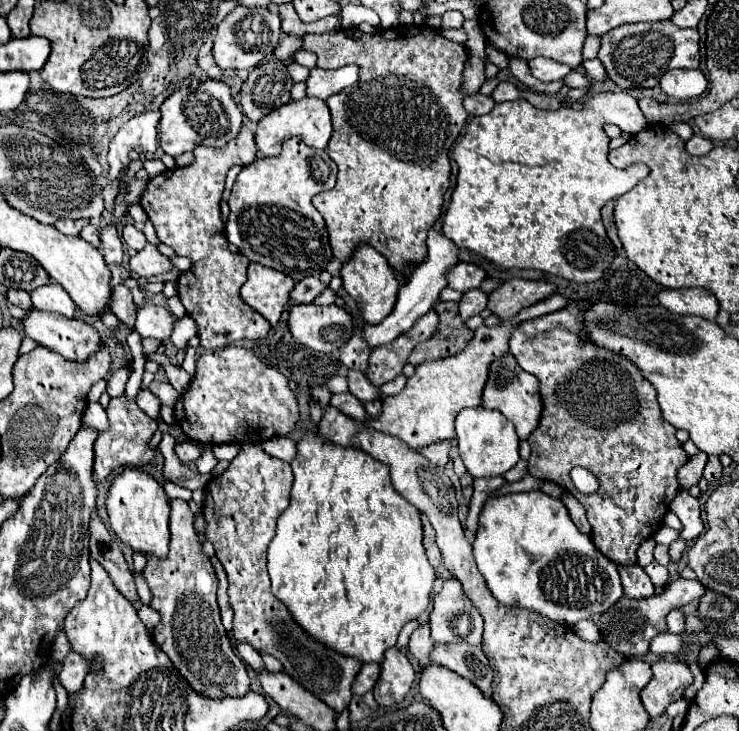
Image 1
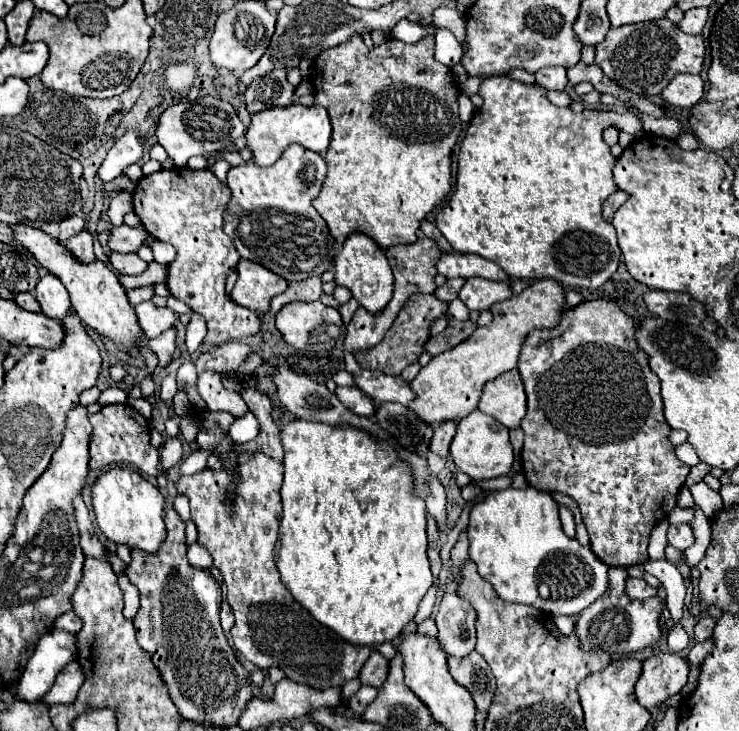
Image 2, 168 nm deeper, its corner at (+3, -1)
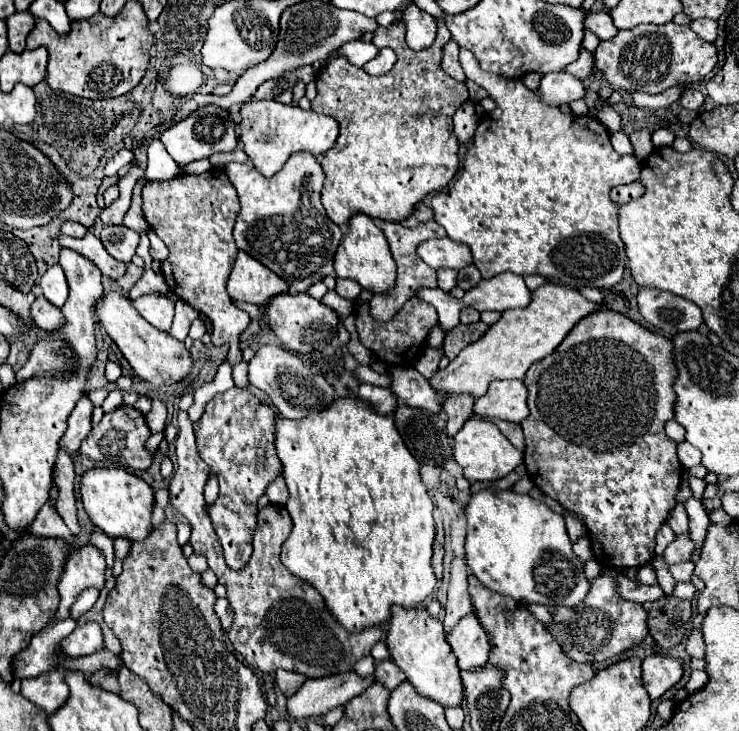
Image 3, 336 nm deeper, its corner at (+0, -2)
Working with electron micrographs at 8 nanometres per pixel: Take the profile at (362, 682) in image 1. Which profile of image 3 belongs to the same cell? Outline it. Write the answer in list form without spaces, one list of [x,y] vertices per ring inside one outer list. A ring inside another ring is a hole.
[[[385,659],[385,661],[375,663],[375,679],[377,679],[377,683],[381,683],[389,691],[393,691],[403,681],[407,681],[407,675],[391,659]]]

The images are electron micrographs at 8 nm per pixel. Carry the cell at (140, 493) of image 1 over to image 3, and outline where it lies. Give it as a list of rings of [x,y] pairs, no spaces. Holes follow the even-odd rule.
[[[95,467],[81,475],[79,495],[83,509],[91,517],[93,525],[105,531],[111,539],[125,537],[129,541],[143,541],[151,533],[151,513],[153,513],[153,489],[137,475],[125,469]]]

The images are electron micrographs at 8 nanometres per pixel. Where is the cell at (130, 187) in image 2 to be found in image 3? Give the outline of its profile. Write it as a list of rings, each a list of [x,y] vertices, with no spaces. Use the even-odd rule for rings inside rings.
[[[118,175],[104,177],[97,193],[97,203],[99,207],[105,207],[103,194],[109,187],[111,187],[111,185],[117,184],[119,182],[119,179],[120,178]]]

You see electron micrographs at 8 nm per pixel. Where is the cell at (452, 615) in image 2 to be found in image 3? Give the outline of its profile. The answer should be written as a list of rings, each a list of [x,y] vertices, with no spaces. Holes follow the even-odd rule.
[[[475,613],[463,617],[447,637],[461,671],[475,671],[489,661],[489,639]]]

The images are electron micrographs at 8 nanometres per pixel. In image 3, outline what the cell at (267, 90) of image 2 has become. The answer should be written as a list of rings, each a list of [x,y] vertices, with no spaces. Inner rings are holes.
[[[287,71],[271,81],[265,81],[255,91],[253,99],[275,99],[281,103],[293,103],[293,85],[299,81],[297,71]]]

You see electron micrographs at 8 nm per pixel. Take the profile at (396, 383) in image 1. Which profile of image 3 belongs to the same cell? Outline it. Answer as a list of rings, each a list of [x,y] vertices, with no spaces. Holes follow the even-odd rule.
[[[427,347],[427,349],[421,351],[421,355],[419,355],[417,363],[415,363],[415,369],[417,369],[423,377],[431,379],[431,377],[435,375],[435,371],[439,369],[441,357],[443,357],[443,347],[437,347],[437,349]]]

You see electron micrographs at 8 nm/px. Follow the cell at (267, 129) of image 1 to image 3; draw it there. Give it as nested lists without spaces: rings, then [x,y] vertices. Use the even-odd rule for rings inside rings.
[[[247,101],[241,107],[241,117],[239,137],[243,141],[243,151],[265,177],[273,177],[281,171],[285,161],[297,151],[309,151],[313,155],[327,153],[335,145],[339,133],[339,125],[333,117],[317,115],[299,105],[285,105],[279,101]]]

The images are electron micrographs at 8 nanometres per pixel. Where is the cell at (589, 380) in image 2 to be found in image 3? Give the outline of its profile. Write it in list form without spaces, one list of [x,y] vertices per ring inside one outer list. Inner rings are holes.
[[[603,309],[599,313],[591,313],[591,317],[581,319],[571,333],[563,339],[563,343],[545,359],[533,363],[525,375],[525,385],[529,391],[527,397],[527,405],[529,405],[529,417],[521,421],[521,429],[525,435],[525,467],[527,467],[527,477],[533,481],[535,487],[539,487],[547,497],[559,501],[565,509],[581,515],[585,519],[587,531],[589,531],[589,539],[591,539],[591,549],[593,549],[593,557],[595,561],[599,561],[599,565],[603,565],[605,569],[617,569],[617,571],[625,571],[631,567],[641,567],[651,563],[653,555],[655,555],[655,533],[657,529],[667,521],[669,511],[675,507],[675,495],[679,491],[679,483],[681,483],[681,473],[683,467],[677,459],[677,443],[673,439],[667,437],[665,433],[665,423],[669,419],[673,419],[675,415],[675,377],[677,377],[677,369],[675,369],[675,359],[673,359],[673,345],[667,337],[653,333],[645,327],[641,327],[639,323],[631,321],[629,317],[615,313],[611,309]]]

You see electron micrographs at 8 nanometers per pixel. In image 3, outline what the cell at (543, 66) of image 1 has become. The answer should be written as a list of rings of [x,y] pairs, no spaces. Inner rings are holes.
[[[559,71],[559,73],[547,73],[541,79],[541,85],[539,85],[537,93],[539,93],[543,103],[561,107],[561,105],[567,105],[571,101],[583,99],[585,97],[585,87],[577,77],[573,77],[565,71]]]

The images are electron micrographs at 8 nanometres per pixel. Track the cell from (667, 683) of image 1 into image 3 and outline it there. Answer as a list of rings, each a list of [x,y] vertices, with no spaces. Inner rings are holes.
[[[655,653],[643,661],[643,685],[651,699],[659,699],[683,677],[683,661],[673,655]]]

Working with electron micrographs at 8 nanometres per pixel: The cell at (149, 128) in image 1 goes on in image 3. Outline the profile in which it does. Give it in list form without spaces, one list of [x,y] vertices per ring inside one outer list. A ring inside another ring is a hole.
[[[121,149],[117,151],[105,165],[105,175],[115,175],[123,165],[127,165],[129,161],[133,161],[133,151],[129,149]]]

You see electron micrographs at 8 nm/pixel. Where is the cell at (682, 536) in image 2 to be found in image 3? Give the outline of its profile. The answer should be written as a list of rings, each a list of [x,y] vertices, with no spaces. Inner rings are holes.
[[[679,535],[663,553],[667,565],[675,565],[675,563],[683,563],[689,561],[693,553],[693,541],[689,539],[689,535]]]

